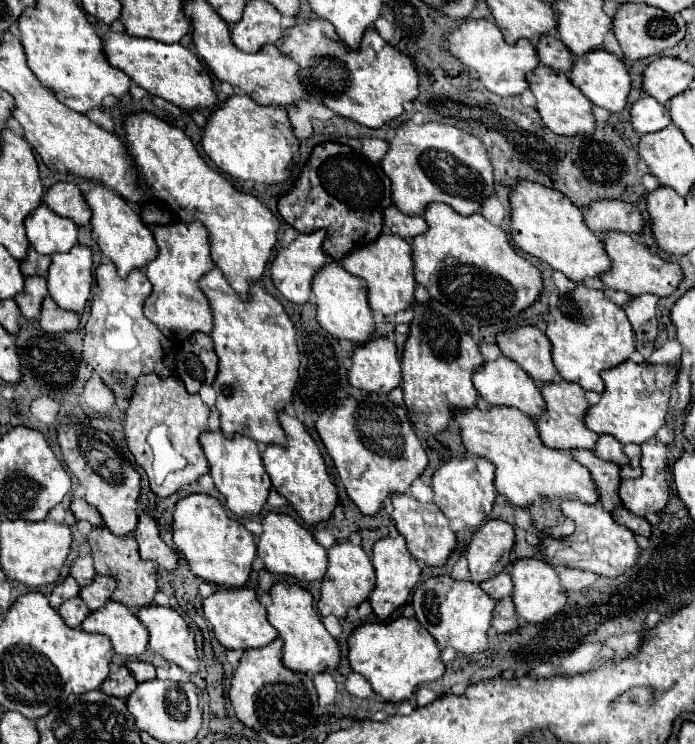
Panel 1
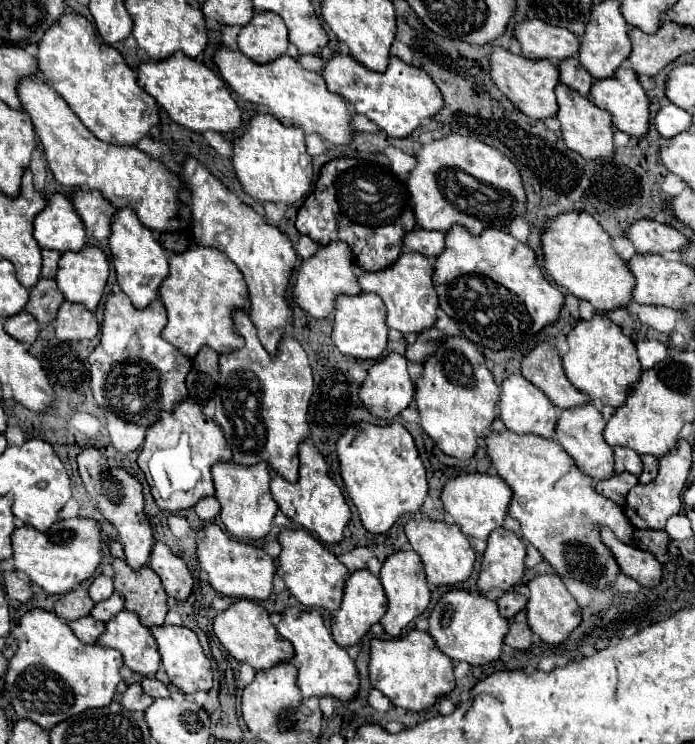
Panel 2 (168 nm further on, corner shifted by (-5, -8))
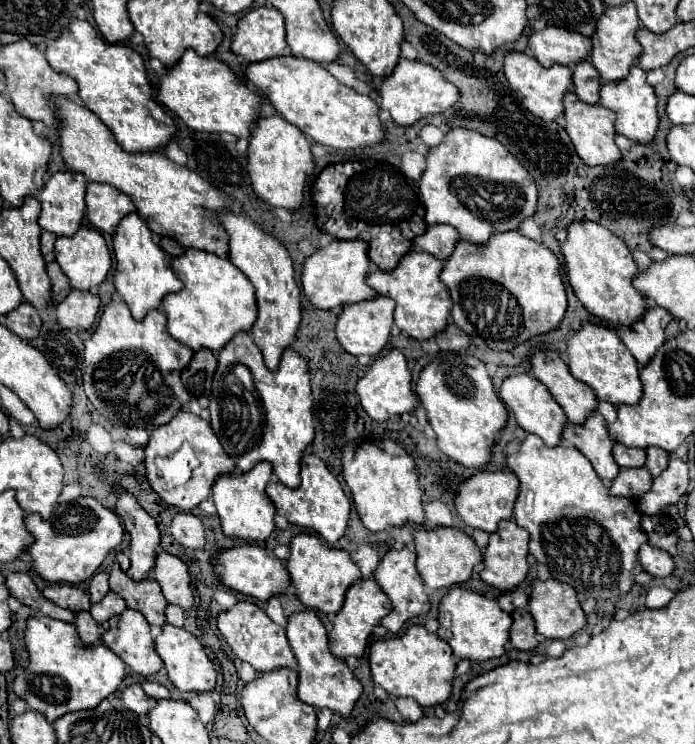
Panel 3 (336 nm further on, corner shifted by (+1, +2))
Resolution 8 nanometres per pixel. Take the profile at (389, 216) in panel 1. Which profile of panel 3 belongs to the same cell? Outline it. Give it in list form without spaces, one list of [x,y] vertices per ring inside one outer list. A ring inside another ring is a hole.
[[[430,224],[422,236],[416,236],[416,240],[412,240],[412,246],[416,250],[424,250],[424,252],[434,254],[436,258],[444,260],[444,258],[448,258],[448,254],[452,254],[458,238],[460,238],[460,234],[452,226]]]

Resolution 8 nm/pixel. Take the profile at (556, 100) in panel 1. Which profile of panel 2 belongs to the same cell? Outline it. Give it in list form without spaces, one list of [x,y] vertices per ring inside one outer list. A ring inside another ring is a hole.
[[[558,84],[556,88],[556,98],[558,98],[558,120],[562,124],[562,138],[568,144],[568,148],[572,148],[574,152],[578,152],[580,156],[584,156],[586,160],[596,160],[596,158],[610,158],[614,154],[614,142],[612,142],[612,118],[610,112],[598,108],[592,100],[582,98],[578,92],[570,90],[564,84]]]

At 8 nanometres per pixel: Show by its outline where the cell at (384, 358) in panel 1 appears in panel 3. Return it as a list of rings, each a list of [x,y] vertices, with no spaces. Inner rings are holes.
[[[396,348],[388,350],[384,356],[376,358],[370,366],[370,370],[358,380],[356,394],[360,396],[362,408],[374,418],[374,420],[388,420],[390,416],[398,416],[404,412],[412,412],[416,406],[416,398],[412,394],[412,376],[406,366],[406,358]]]

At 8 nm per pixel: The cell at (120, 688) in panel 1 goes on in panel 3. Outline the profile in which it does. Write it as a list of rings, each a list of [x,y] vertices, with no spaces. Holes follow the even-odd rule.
[[[130,684],[122,690],[122,702],[128,706],[128,710],[144,716],[148,714],[148,710],[152,710],[152,706],[156,704],[154,698],[150,698],[142,688],[140,684]]]

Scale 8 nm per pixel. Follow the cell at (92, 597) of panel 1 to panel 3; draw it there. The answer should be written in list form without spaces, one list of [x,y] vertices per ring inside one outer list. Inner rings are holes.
[[[110,590],[100,602],[92,604],[90,614],[92,614],[92,618],[94,618],[96,622],[106,622],[106,620],[110,620],[114,614],[120,614],[120,612],[124,612],[124,610],[126,610],[124,598]]]

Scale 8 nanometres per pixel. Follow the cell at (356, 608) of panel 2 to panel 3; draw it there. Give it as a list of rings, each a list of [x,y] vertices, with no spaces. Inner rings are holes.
[[[362,578],[354,582],[346,592],[340,612],[336,612],[336,616],[332,618],[332,630],[328,634],[330,652],[338,658],[362,656],[368,644],[368,636],[372,634],[372,628],[378,626],[384,614],[388,614],[390,610],[392,610],[392,604],[388,602],[388,596],[380,590],[380,586],[372,578]]]

